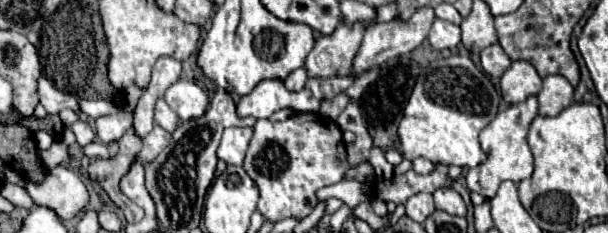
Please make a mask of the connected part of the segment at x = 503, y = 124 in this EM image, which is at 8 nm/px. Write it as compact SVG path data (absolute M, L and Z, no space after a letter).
M530 96L520 104L510 104L508 108L500 110L496 118L480 132L480 146L486 152L486 160L476 168L470 168L466 174L466 184L472 192L482 194L484 198L492 198L498 192L500 182L512 180L520 182L532 176L532 152L526 142L528 128L532 120L538 116L538 98Z

